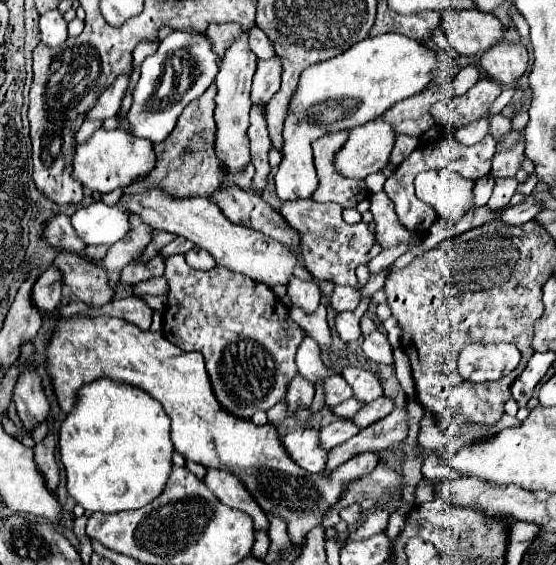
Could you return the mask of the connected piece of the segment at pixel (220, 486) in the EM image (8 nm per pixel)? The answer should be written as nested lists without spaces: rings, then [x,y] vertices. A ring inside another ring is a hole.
[[[209,469],[207,475],[205,475],[205,485],[215,493],[215,497],[221,503],[247,513],[253,519],[255,531],[269,531],[267,515],[261,511],[261,507],[257,507],[257,503],[247,493],[247,489],[239,483],[237,477],[233,477],[227,471]]]

